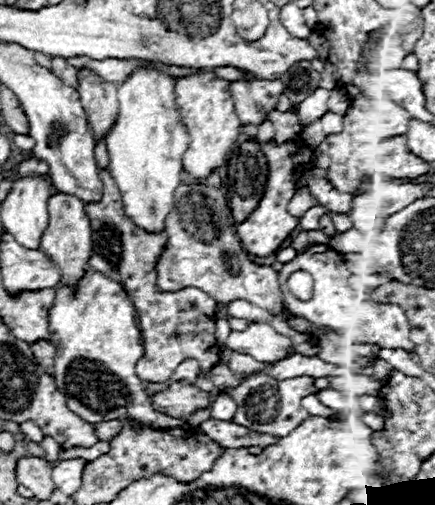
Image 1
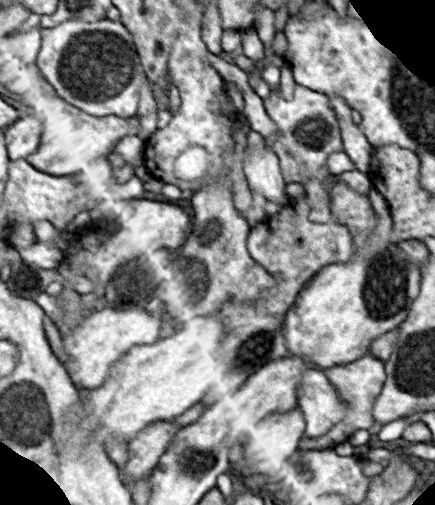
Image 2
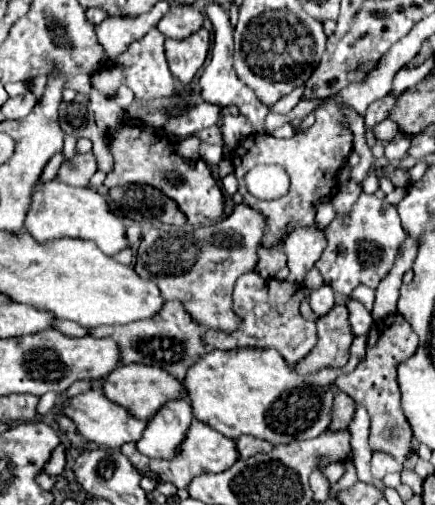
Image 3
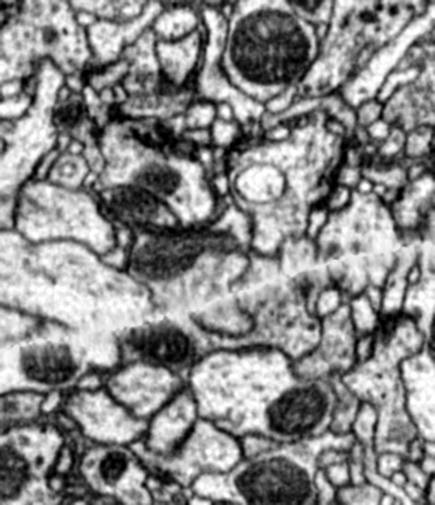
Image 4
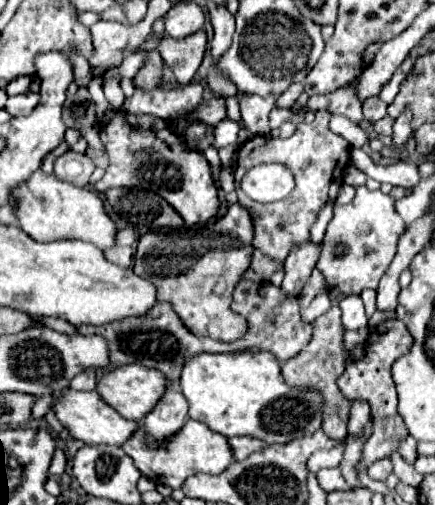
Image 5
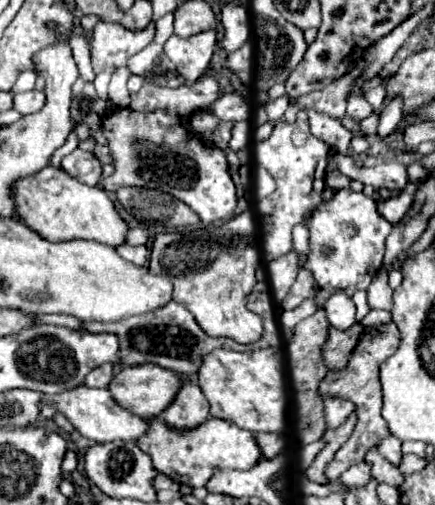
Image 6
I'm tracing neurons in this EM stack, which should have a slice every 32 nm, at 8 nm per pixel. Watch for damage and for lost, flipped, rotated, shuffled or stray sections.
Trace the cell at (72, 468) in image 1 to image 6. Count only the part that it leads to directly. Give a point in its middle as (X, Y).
(358, 476)

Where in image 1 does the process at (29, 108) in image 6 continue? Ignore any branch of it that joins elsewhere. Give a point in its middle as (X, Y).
(292, 18)

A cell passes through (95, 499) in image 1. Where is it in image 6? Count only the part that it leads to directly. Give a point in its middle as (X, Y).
(358, 381)

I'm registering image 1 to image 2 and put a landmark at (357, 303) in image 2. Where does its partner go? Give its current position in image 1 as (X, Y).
(94, 351)

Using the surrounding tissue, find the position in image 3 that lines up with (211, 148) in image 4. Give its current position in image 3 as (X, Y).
(218, 146)

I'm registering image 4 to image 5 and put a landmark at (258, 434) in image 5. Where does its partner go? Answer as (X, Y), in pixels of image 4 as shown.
(265, 432)

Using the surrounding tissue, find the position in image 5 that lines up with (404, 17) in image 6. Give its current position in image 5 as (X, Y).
(413, 16)

